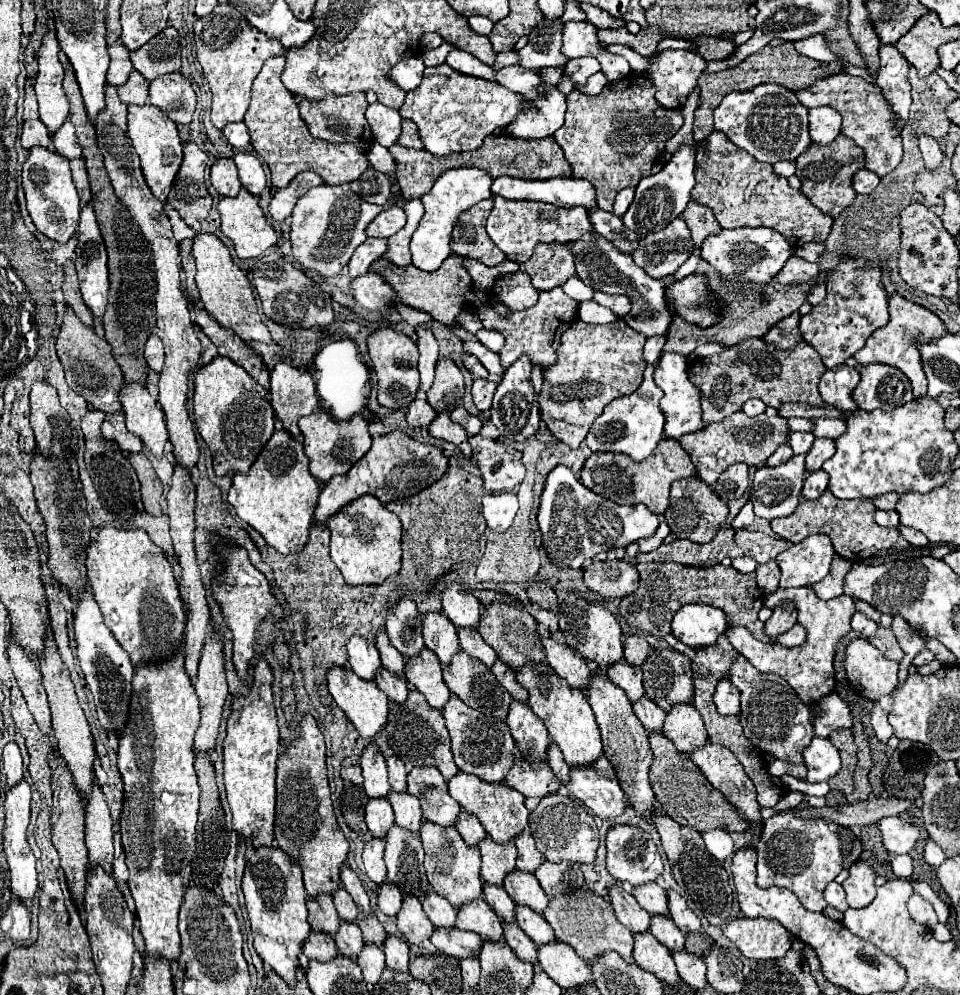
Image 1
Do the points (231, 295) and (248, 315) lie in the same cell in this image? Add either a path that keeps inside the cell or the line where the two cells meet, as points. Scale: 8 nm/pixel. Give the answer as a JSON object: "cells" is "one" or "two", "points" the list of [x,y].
{"cells":"one","points":[[237,307]]}

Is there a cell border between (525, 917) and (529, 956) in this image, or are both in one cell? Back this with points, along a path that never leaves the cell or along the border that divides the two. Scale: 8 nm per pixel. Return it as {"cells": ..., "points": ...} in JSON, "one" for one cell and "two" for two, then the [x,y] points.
{"cells":"two","points":[[515,923],[537,945]]}

